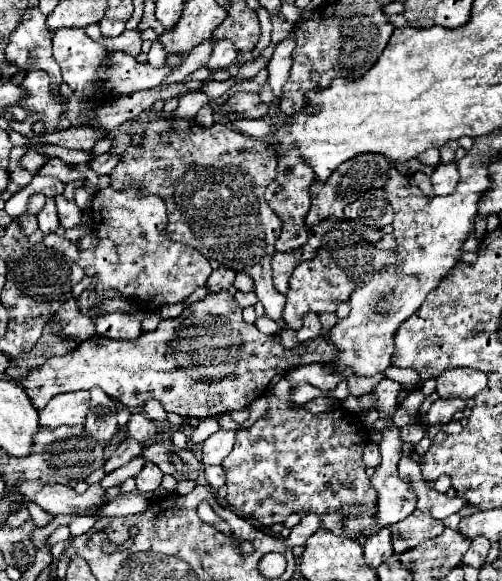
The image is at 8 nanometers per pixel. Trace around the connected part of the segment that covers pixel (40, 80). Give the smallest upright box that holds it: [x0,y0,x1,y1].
[20,70,62,132]

